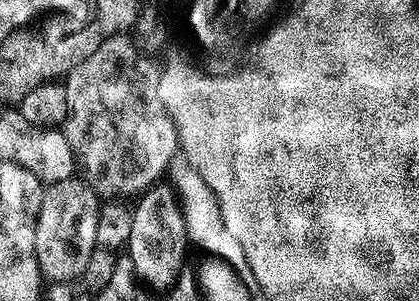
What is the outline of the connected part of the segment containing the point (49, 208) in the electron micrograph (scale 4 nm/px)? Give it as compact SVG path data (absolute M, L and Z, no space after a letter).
M76 177L51 184L43 192L41 209L36 215L34 253L45 280L71 283L83 276L93 251L97 250L96 233L101 206L96 192L87 182Z

